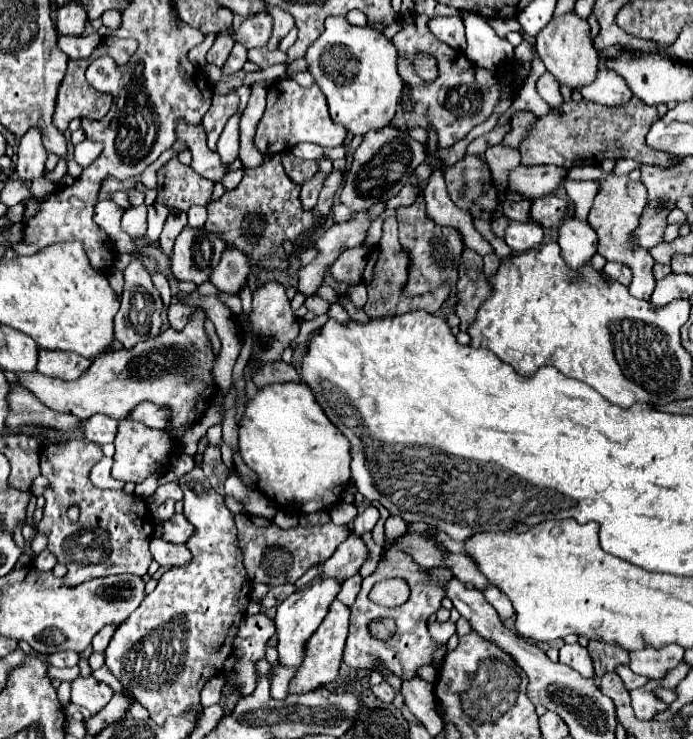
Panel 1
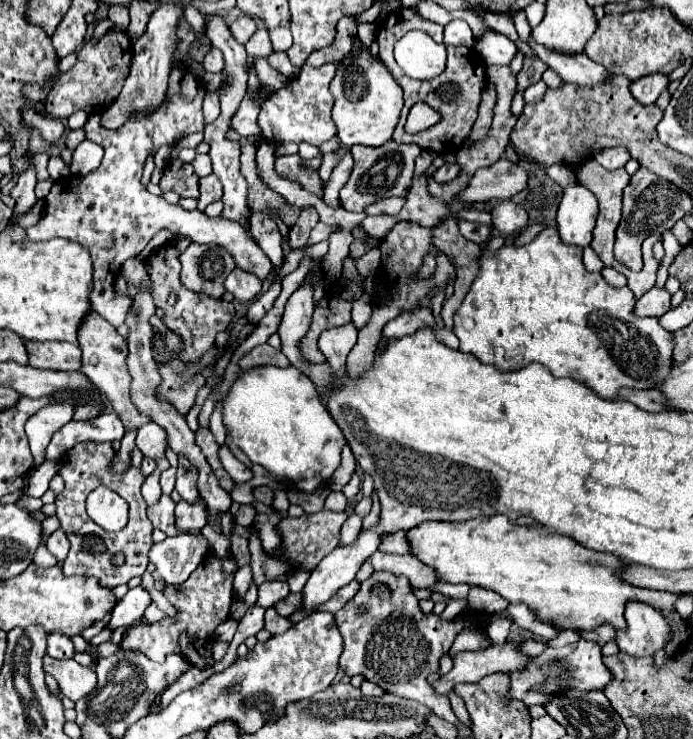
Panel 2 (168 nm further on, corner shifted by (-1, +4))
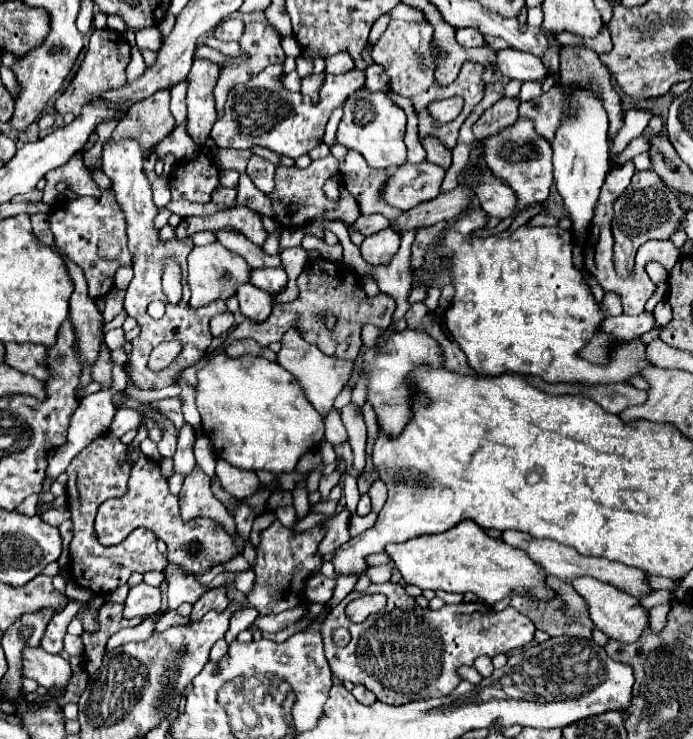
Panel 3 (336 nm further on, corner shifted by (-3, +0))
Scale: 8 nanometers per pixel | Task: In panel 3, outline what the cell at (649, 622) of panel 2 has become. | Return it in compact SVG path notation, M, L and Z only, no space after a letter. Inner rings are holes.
M577 577L571 581L571 585L587 601L591 621L595 623L595 627L601 629L607 637L613 637L621 643L635 643L639 639L641 631L647 625L647 611L639 605L639 601L633 595L593 577Z

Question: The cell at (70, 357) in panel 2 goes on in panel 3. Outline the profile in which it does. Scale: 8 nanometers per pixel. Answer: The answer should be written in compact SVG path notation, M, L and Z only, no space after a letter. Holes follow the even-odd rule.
M5 343L5 363L9 367L15 367L21 373L33 375L35 379L45 381L49 377L49 371L45 367L45 359L47 359L47 347Z

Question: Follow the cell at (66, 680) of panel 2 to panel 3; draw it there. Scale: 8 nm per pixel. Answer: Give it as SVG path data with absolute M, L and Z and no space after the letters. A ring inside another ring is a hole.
M25 647L21 667L23 677L37 681L45 689L53 685L65 689L71 677L69 661L65 661L61 655L49 655L41 647Z

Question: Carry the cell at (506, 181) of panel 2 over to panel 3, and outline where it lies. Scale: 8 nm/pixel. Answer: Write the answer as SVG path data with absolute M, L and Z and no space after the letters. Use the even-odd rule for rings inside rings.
M457 187L449 193L439 193L435 199L419 203L417 207L401 213L395 219L395 223L391 223L389 227L401 235L411 229L421 229L441 221L455 219L459 213L463 213L469 207L471 197L473 193L469 187Z

